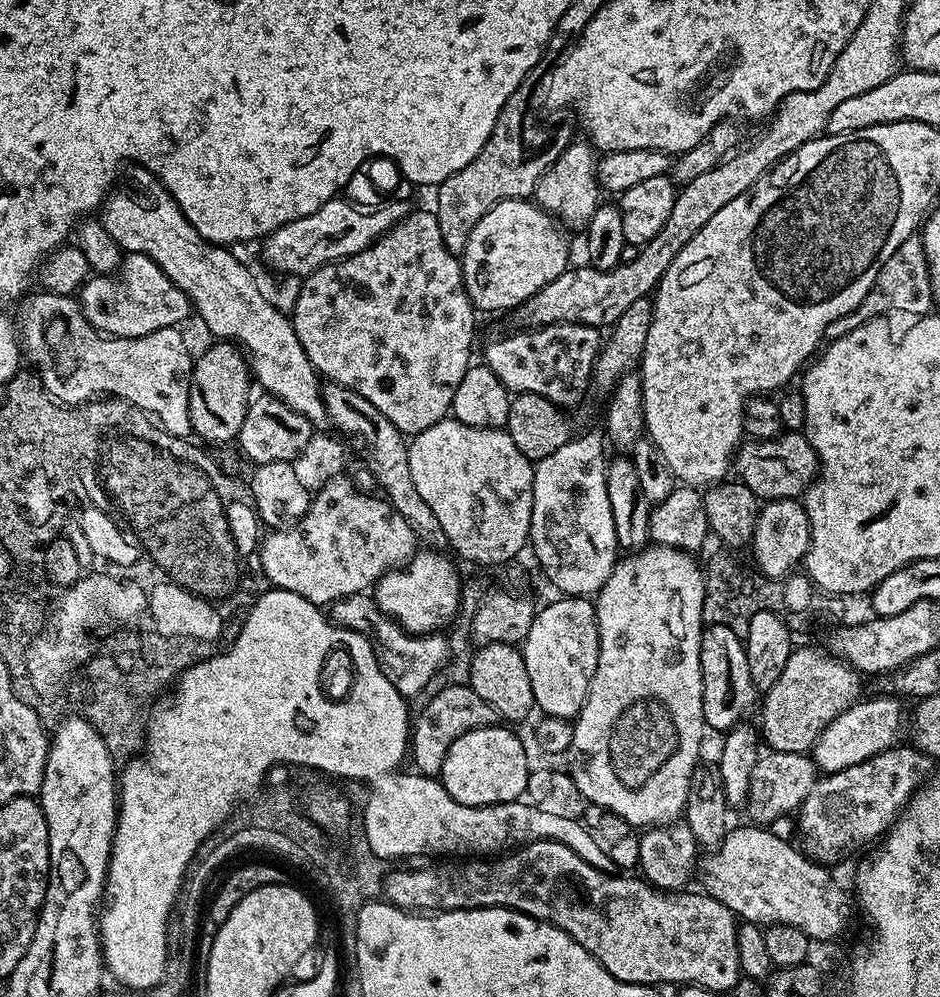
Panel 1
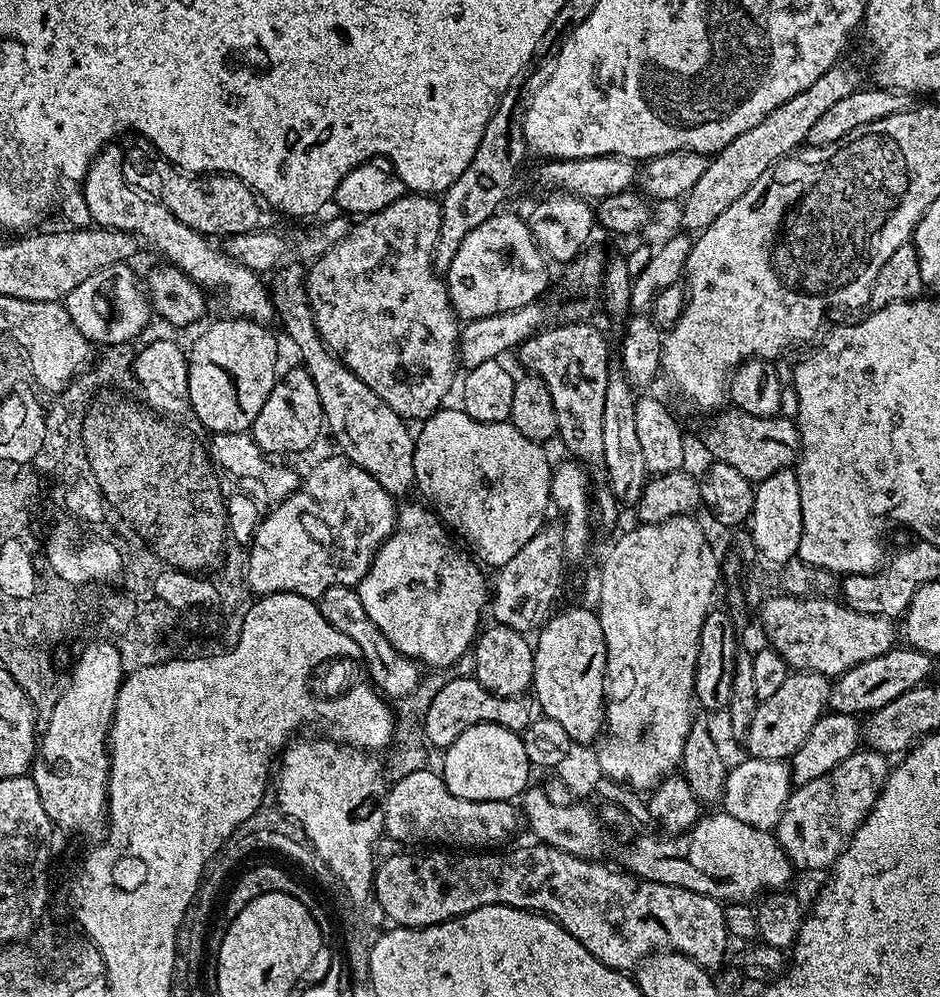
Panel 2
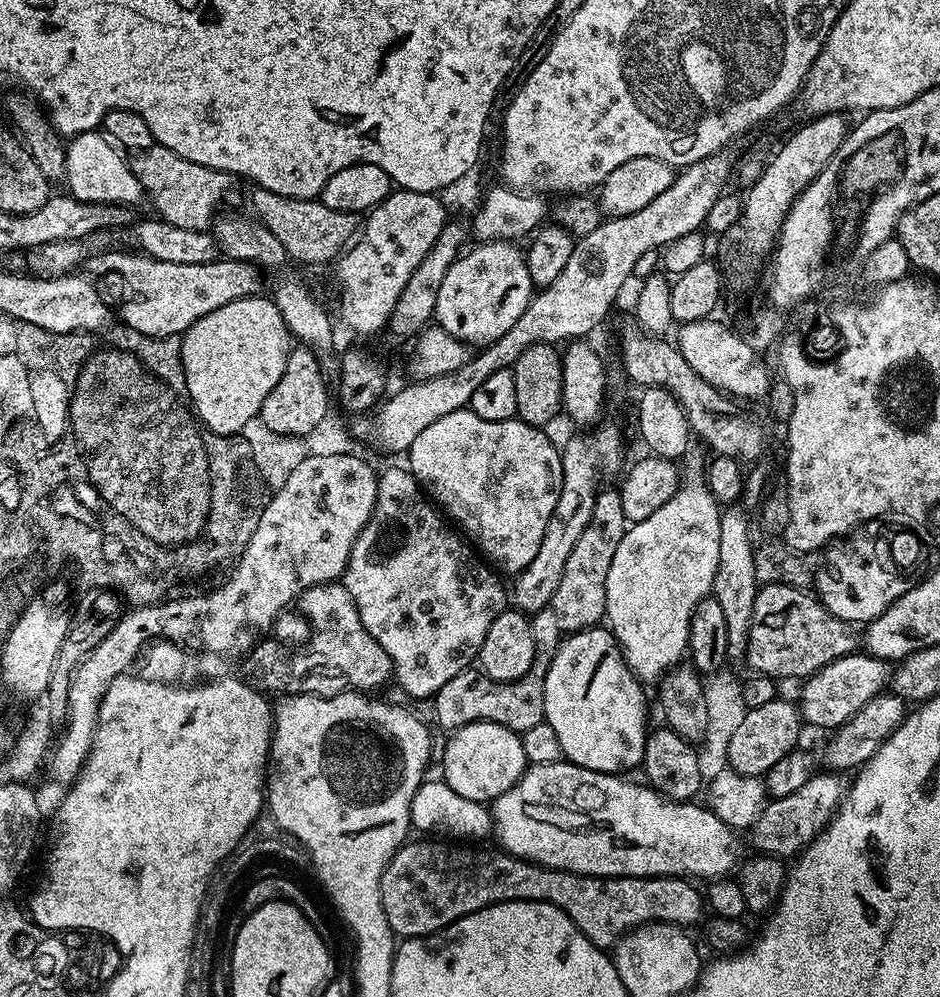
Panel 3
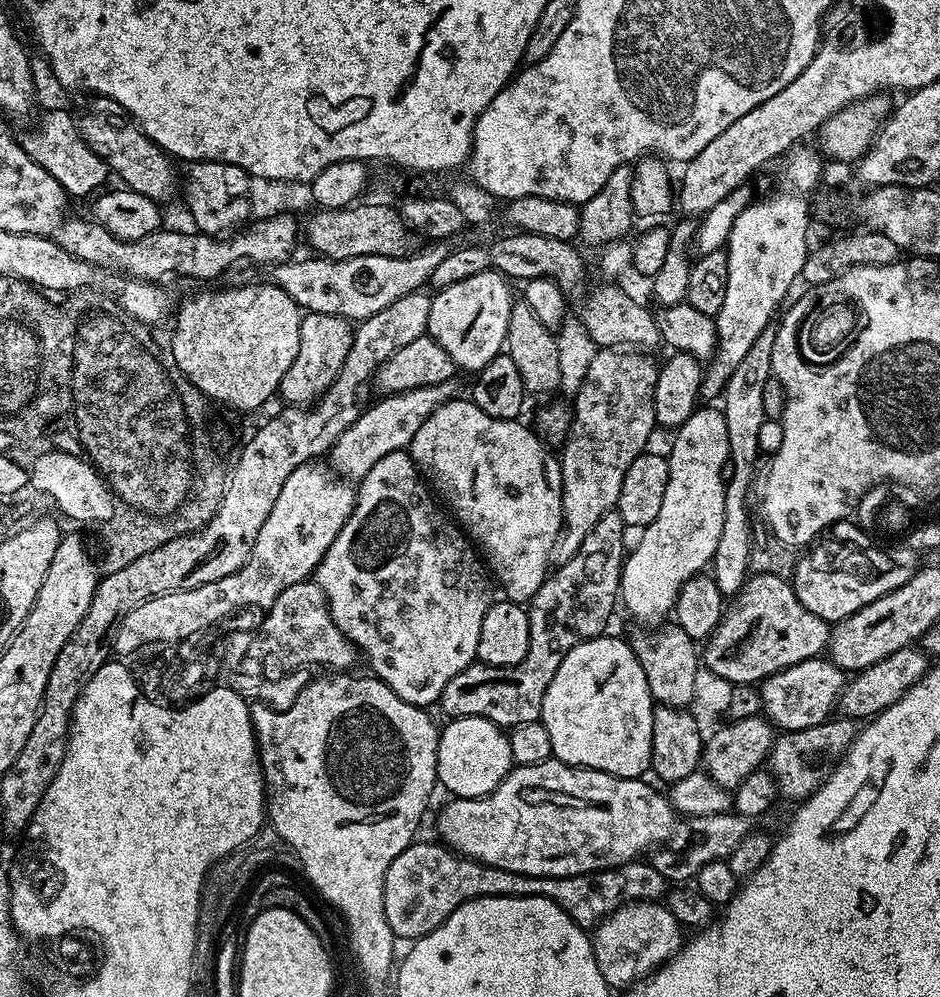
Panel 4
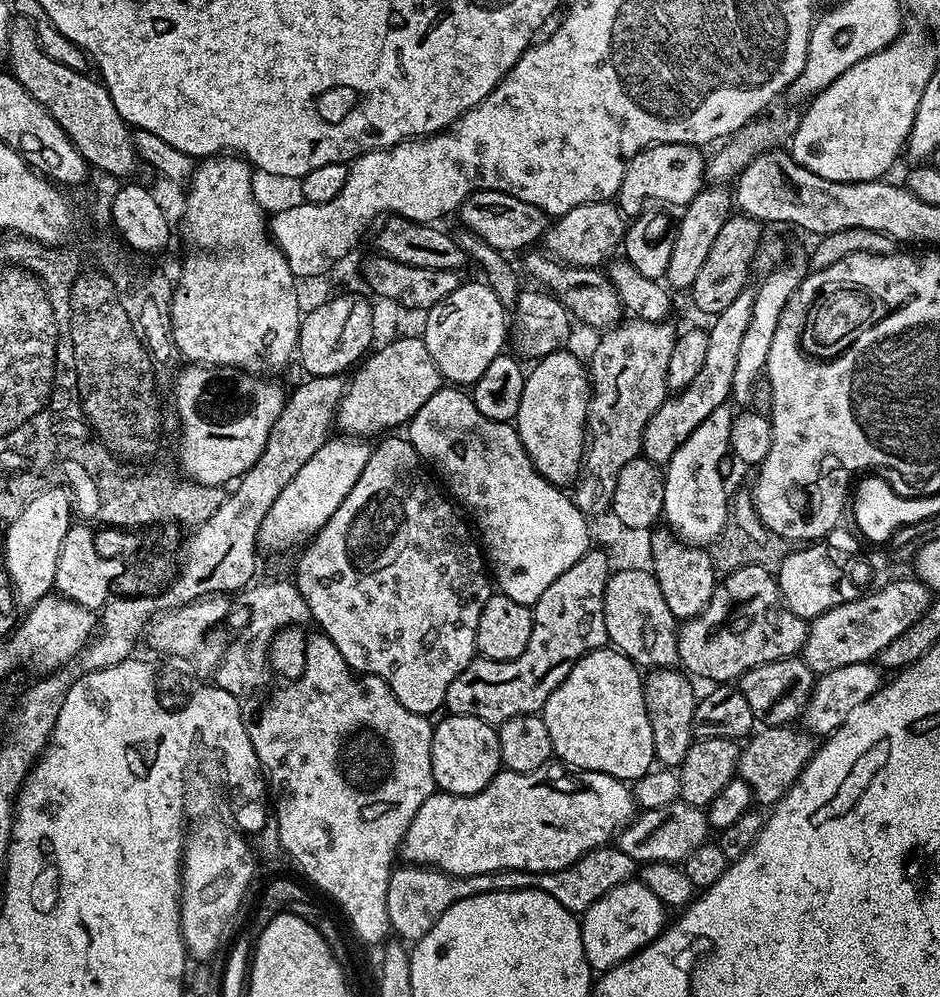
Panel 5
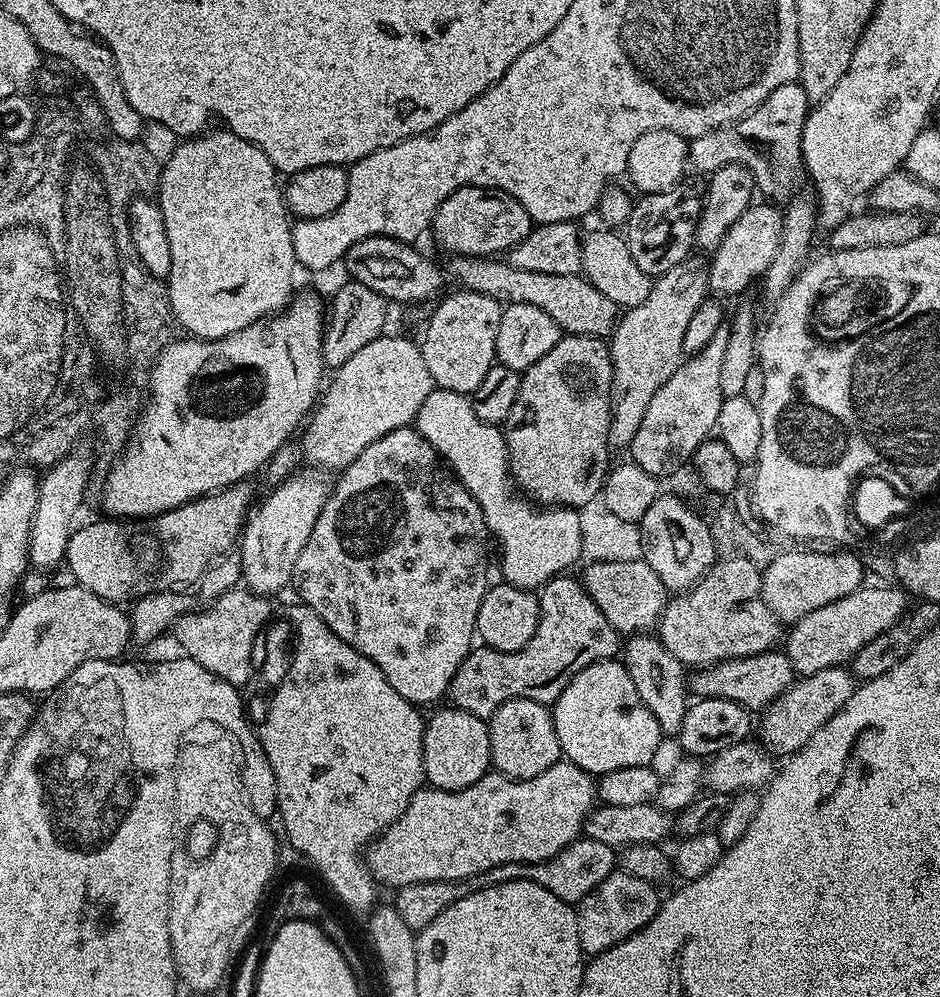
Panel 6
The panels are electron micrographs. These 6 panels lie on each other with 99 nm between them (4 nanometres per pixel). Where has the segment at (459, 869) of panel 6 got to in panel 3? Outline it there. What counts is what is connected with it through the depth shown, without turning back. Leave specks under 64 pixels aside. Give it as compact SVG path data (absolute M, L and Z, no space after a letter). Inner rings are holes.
M561 758L552 764L533 764L525 767L524 773L520 775L520 780L510 790L491 801L490 811L492 814L492 832L496 836L495 843L511 856L517 856L523 860L529 860L532 864L541 864L544 868L557 868L563 872L577 872L583 876L679 876L681 878L696 878L701 876L704 882L711 882L717 878L724 878L728 872L737 867L740 856L740 844L736 841L737 833L729 828L726 822L719 820L709 808L703 803L681 802L679 800L668 800L653 788L648 787L647 783L631 784L616 774L607 772L595 772L586 770L577 764L570 764Z

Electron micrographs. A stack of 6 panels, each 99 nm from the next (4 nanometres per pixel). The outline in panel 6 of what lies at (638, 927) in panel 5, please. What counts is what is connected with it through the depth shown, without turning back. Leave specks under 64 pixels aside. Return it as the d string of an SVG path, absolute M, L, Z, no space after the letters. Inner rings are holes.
M619 870L610 873L606 882L590 890L590 894L586 894L586 898L578 905L576 921L580 935L580 951L589 957L598 956L645 928L662 903L661 897L656 897L656 891L653 884L642 878L634 878L634 874Z

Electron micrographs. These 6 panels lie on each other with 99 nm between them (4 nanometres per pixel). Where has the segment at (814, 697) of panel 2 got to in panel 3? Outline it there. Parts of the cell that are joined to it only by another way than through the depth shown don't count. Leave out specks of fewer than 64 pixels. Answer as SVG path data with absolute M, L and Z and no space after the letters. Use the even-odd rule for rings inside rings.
M777 698L766 702L766 706L747 709L738 730L730 737L727 767L738 774L763 777L774 762L782 762L782 758L801 743L800 728L800 709L793 701L791 704L788 700Z

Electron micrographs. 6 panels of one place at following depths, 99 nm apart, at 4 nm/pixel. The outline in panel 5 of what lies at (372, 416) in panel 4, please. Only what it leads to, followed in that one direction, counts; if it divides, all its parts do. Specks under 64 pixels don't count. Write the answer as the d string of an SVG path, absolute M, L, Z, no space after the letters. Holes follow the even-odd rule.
M341 435L340 440L329 438L290 478L286 490L278 494L274 506L262 518L262 526L258 530L257 545L268 552L282 552L292 547L299 540L305 540L320 531L320 527L332 517L334 510L342 506L342 498L354 490L354 482L362 478L362 470L366 470L366 462L370 458L373 445L367 439Z

